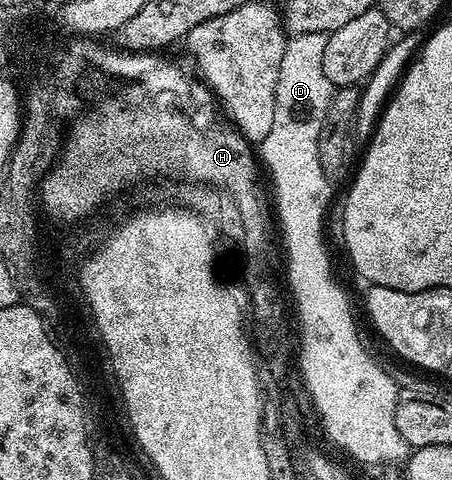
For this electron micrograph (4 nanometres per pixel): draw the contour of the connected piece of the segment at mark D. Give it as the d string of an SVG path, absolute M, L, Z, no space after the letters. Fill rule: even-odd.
M328 33L301 34L291 36L281 57L281 74L277 74L277 102L273 110L273 126L261 141L265 156L271 159L271 173L279 182L273 187L273 204L277 209L277 224L281 236L295 248L295 296L303 304L303 345L297 352L297 367L300 373L311 368L311 380L305 385L309 397L319 399L319 408L325 409L327 428L352 446L364 458L379 458L386 462L406 461L409 445L395 425L395 407L399 388L394 375L388 373L369 353L363 349L363 340L355 329L355 316L343 288L331 277L331 260L323 253L323 215L327 212L327 199L331 196L329 178L321 170L319 139L321 126L331 105L333 85L325 78L325 46Z

